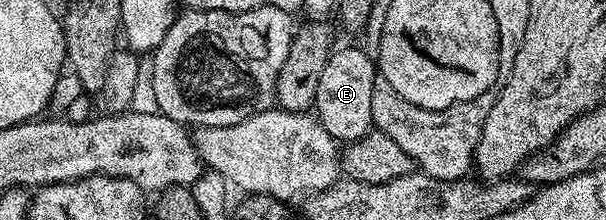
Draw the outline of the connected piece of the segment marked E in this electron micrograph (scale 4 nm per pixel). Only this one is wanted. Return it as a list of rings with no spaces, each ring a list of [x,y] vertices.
[[[344,47],[329,54],[326,69],[322,69],[322,77],[318,77],[314,111],[332,139],[347,145],[373,130],[370,97],[374,97],[374,81],[377,78],[378,68],[373,56],[369,52],[367,55],[362,48]]]

